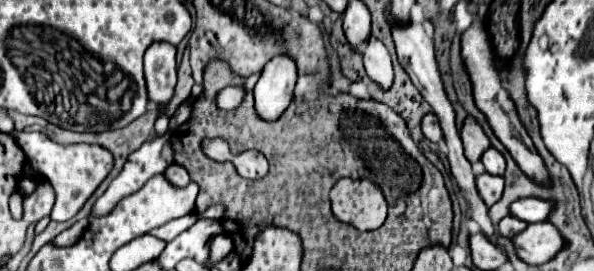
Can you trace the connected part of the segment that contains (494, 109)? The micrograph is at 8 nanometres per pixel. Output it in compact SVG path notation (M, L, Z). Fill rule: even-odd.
M483 21L471 25L467 31L463 31L461 55L463 55L467 71L471 75L475 103L485 113L485 117L487 117L493 133L497 135L497 139L507 147L507 151L511 153L511 157L517 161L517 165L523 169L525 175L529 175L531 179L535 179L539 183L547 183L547 169L543 165L543 159L535 151L531 137L527 135L525 127L521 125L509 93L503 89L503 83L501 83L501 77L499 77L499 71L497 71L497 63L493 59L493 49L491 49L491 43L489 43L489 37L487 37Z

